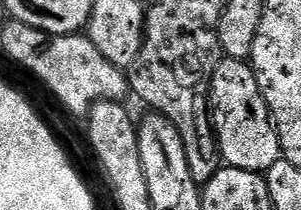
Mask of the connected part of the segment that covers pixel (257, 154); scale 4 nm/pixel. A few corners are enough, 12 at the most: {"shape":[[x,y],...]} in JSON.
{"shape":[[219,60],[210,115],[222,160],[265,175],[282,144],[253,68]]}

